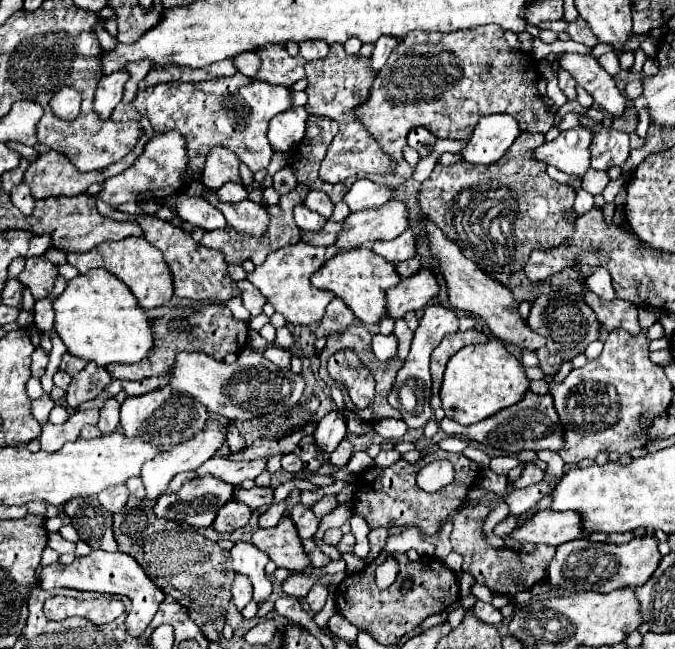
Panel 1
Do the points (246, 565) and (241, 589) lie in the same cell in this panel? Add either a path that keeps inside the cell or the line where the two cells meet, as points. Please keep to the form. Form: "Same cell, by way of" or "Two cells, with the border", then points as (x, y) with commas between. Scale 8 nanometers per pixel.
Two cells, with the border (236, 574), (246, 575), (247, 579), (249, 579), (249, 581), (251, 582), (253, 590), (252, 599)

